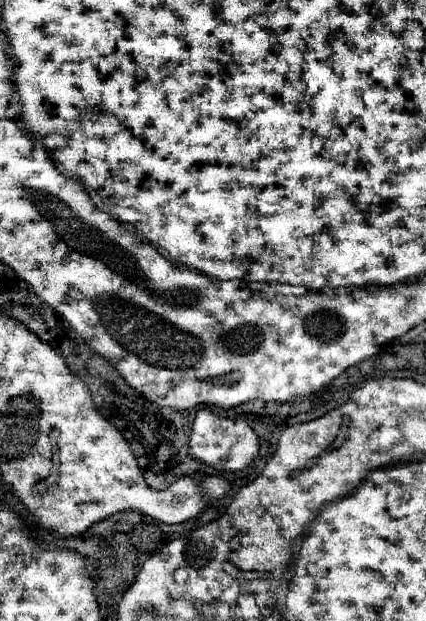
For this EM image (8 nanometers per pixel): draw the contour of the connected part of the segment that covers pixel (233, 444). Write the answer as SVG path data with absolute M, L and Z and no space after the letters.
M200 409L194 419L194 427L190 433L190 451L192 455L220 471L242 471L250 465L250 461L258 455L258 437L254 429L242 419L224 419L210 409Z

